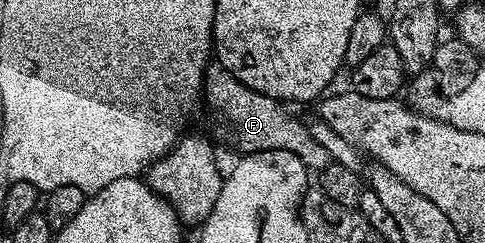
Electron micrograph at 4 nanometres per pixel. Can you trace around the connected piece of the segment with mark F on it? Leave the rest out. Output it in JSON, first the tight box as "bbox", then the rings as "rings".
{"bbox":[202,61,330,173],"rings":[[[211,61],[205,69],[202,90],[205,103],[208,103],[222,118],[222,139],[235,147],[239,151],[238,154],[258,153],[265,150],[289,150],[299,157],[306,169],[315,173],[330,164],[329,154],[309,135],[308,126],[290,117],[282,102],[247,88],[216,61]]]}

